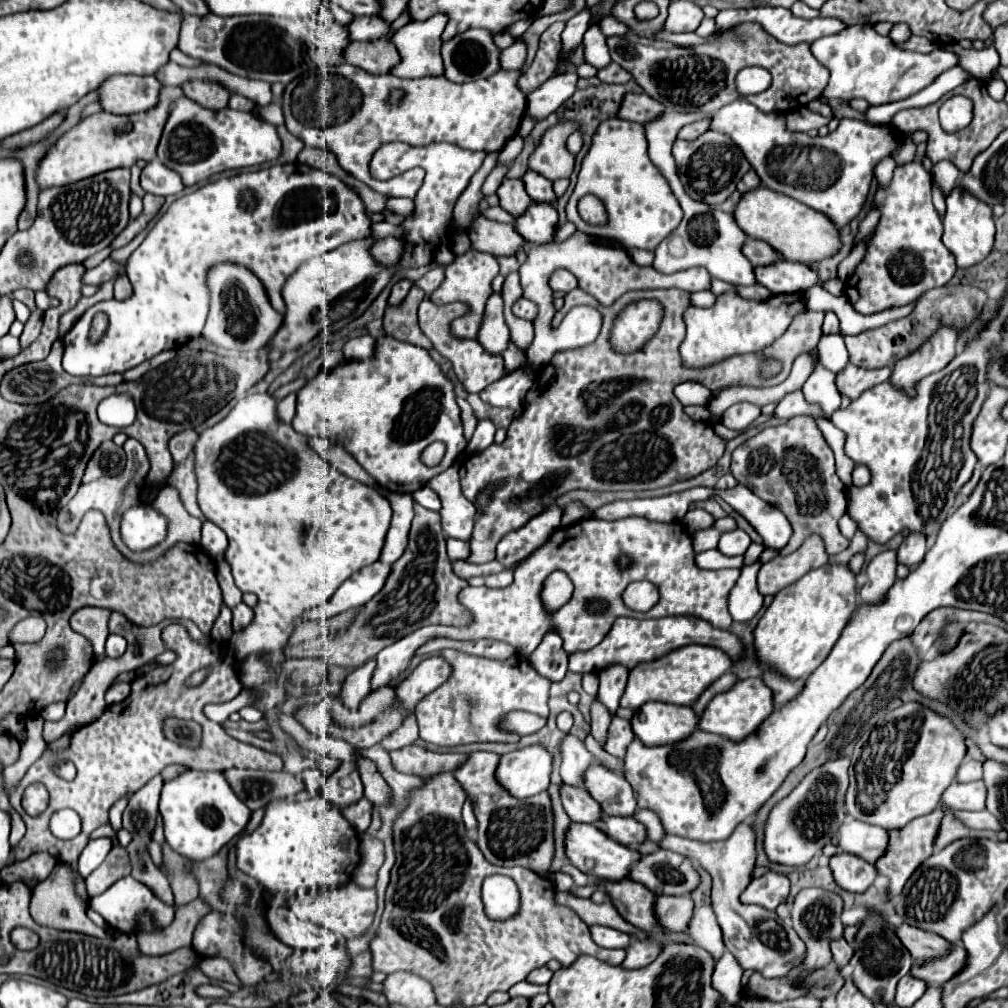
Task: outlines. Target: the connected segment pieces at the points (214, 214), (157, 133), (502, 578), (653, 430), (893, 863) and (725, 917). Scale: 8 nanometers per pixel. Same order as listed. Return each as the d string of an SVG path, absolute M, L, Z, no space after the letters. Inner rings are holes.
M275 164L257 172L241 172L231 178L221 178L217 182L209 182L199 190L177 198L169 210L157 220L153 230L141 242L141 246L131 254L127 260L127 276L133 284L133 296L119 302L119 300L103 300L93 304L63 336L65 354L63 354L63 368L73 376L103 376L111 372L127 372L141 362L157 356L163 350L175 350L187 344L191 338L203 332L207 312L209 312L209 290L205 284L207 270L217 262L237 262L247 266L257 278L265 284L270 303L279 314L285 314L285 302L281 298L281 288L287 278L309 258L325 254L329 250L339 248L341 244L353 240L367 240L371 238L371 254L375 262L383 268L395 268L403 256L403 242L399 238L387 236L377 238L371 230L371 220L367 216L363 200L351 190L345 182L337 176L327 174L323 170L311 168L307 164ZM251 188L257 198L257 206L253 210L243 210L239 196L241 190ZM97 312L105 312L109 316L107 334L99 344L89 342L89 328L91 320Z
M163 86L161 88L161 100L157 108L149 112L139 114L91 114L79 124L75 124L67 134L61 136L61 140L47 152L47 156L41 160L37 168L37 182L41 188L51 186L65 186L71 182L79 182L81 178L89 178L107 170L115 168L131 168L137 160L151 160L155 158L157 142L161 138L165 120L169 118L173 100L181 98L181 88L175 86Z
M505 570L489 576L473 576L467 580L469 586L489 586L489 588L505 588L513 582L513 570Z
M575 288L573 292L567 294L565 306L559 312L555 312L553 326L559 326L561 320L565 318L565 314L573 306L579 306L579 304L587 304L587 306L593 306L597 310L605 310L603 328L601 328L601 334L597 336L597 340L589 346L583 346L583 348L557 352L551 358L551 362L537 374L537 380L535 380L531 392L527 394L523 416L510 424L507 430L507 440L503 444L493 442L489 448L467 456L465 462L459 468L461 490L469 492L469 496L465 496L465 498L471 500L471 502L475 502L477 496L489 484L499 484L499 488L493 492L493 500L487 504L487 508L475 520L475 530L469 538L469 556L465 558L465 562L471 562L471 564L491 562L495 558L495 546L499 544L499 540L505 534L525 526L529 518L541 514L559 496L563 496L571 490L589 490L589 492L591 490L597 490L597 492L653 490L653 488L669 486L669 484L679 482L679 480L693 478L693 476L713 468L725 452L725 442L713 432L711 424L693 422L683 412L681 402L673 396L673 388L681 382L687 382L687 380L699 382L705 388L709 388L711 392L721 390L721 388L739 386L739 384L741 386L755 386L755 388L761 386L761 384L763 386L781 384L781 380L785 380L789 376L789 368L791 368L793 360L797 358L797 354L809 352L817 346L817 342L821 338L823 316L825 316L823 312L813 312L813 310L801 312L791 322L787 332L761 352L763 358L777 358L777 360L783 362L783 372L777 378L769 378L769 380L763 382L759 378L759 372L757 372L759 354L731 356L731 358L707 368L689 368L681 362L679 346L681 346L683 334L685 334L683 312L685 312L685 308L689 308L689 294L683 292L683 290L627 292L625 296L619 298L619 302L615 302L609 308L603 308L597 300L593 300L593 296L585 296L585 292ZM647 298L663 304L663 320L659 324L657 334L653 336L653 340L647 340L645 346L639 348L637 352L631 352L631 354L615 352L613 346L611 346L611 326L613 326L615 316L619 316L619 312L627 304L637 302L637 300L647 300Z
M937 808L937 810L933 810L931 814L927 814L927 816L919 816L917 820L911 820L905 828L901 828L901 830L891 830L891 832L889 832L889 840L891 840L891 842L889 842L889 848L885 850L885 854L881 854L881 858L877 860L877 866L875 866L879 874L883 874L883 876L889 878L889 886L887 886L889 898L895 898L895 896L903 890L905 882L907 882L909 876L915 872L915 868L917 868L925 858L931 856L931 852L933 852L933 840L935 840L935 836L937 836L941 818L943 818L943 812Z
M749 822L739 824L737 830L727 840L721 842L695 842L689 838L665 834L665 840L661 840L659 848L683 854L689 860L693 860L693 864L703 866L711 874L713 878L711 904L717 922L723 930L723 942L741 968L759 972L765 978L781 978L789 976L793 968L801 966L801 960L805 958L805 942L797 936L793 926L781 920L771 910L765 910L761 906L745 906L739 902L739 894L751 882L751 872L755 866L755 834Z

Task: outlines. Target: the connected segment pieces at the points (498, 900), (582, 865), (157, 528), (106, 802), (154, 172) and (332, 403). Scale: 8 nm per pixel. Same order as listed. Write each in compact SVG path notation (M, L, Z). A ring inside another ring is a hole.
M489 876L483 882L485 912L493 920L507 920L519 910L519 890L509 876Z
M573 822L567 830L567 836L565 836L565 854L569 858L569 862L579 868L581 872L585 874L593 874L597 878L605 878L605 880L623 880L627 874L629 874L629 868L631 864L637 862L639 858L639 852L633 850L633 848L627 848L623 844L617 844L615 840L611 840L609 836L605 836L603 832L599 832L597 826L593 824L577 824ZM587 864L593 864L591 868L587 868Z
M139 506L123 514L121 536L131 550L147 550L159 544L167 534L167 520L153 508Z
M171 624L164 628L162 638L167 648L177 654L177 659L164 665L151 674L137 676L131 682L131 694L107 710L91 724L77 730L71 738L71 746L63 752L45 752L23 776L21 784L9 794L9 804L23 816L27 824L27 832L21 842L11 848L11 860L25 860L35 852L51 852L57 864L69 864L75 876L77 896L87 900L85 882L78 872L77 861L81 850L87 846L89 834L109 820L109 808L123 794L133 794L141 786L145 786L153 776L157 776L169 764L185 764L195 770L227 770L227 768L251 768L251 770L281 770L283 762L277 754L269 754L251 744L243 744L225 734L221 724L215 724L203 716L205 704L221 704L233 700L241 692L241 684L229 684L237 680L233 666L229 664L228 647L212 641L201 643L193 641L186 629L180 624ZM205 666L213 666L211 676L197 688L187 688L185 678ZM225 682L225 684L211 684ZM169 716L177 716L181 720L195 720L203 726L203 740L197 750L175 746L167 742L163 734L163 722ZM57 762L73 762L77 768L77 776L71 782L65 782L53 772ZM41 782L49 792L49 806L39 816L29 816L21 808L21 796L29 784ZM71 808L81 818L81 832L73 840L59 840L49 830L49 818L55 810ZM57 844L61 844L57 848Z
M151 160L141 172L141 188L149 194L169 196L169 194L183 192L185 186L177 172L169 170L159 160Z
M379 336L373 358L345 360L331 370L319 372L297 392L297 414L291 426L303 436L329 438L341 444L363 468L389 492L409 492L423 488L431 476L447 470L457 454L465 450L463 424L459 418L459 406L453 394L453 382L441 372L439 364L425 348L395 340L391 336ZM431 442L445 442L447 452L437 466L425 466L421 452Z

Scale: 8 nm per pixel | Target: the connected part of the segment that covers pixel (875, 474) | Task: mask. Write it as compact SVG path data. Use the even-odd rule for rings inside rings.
M985 338L971 340L941 372L925 376L917 382L915 396L909 396L891 382L877 384L865 390L857 400L847 408L841 408L833 414L831 422L847 434L845 454L855 462L871 470L871 482L863 488L851 486L847 490L847 514L855 520L857 528L873 542L887 544L901 530L923 532L927 538L933 538L943 520L953 510L953 502L961 486L971 478L973 466L977 462L973 450L969 448L971 424L981 412L981 406L987 398L987 362L991 358L991 348L995 342Z

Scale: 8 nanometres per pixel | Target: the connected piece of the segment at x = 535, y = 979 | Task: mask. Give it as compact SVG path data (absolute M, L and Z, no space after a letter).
M541 966L541 968L533 970L533 972L527 976L527 982L531 982L531 984L537 985L548 984L549 980L551 980L551 976L553 976L553 972L551 972L549 968Z

